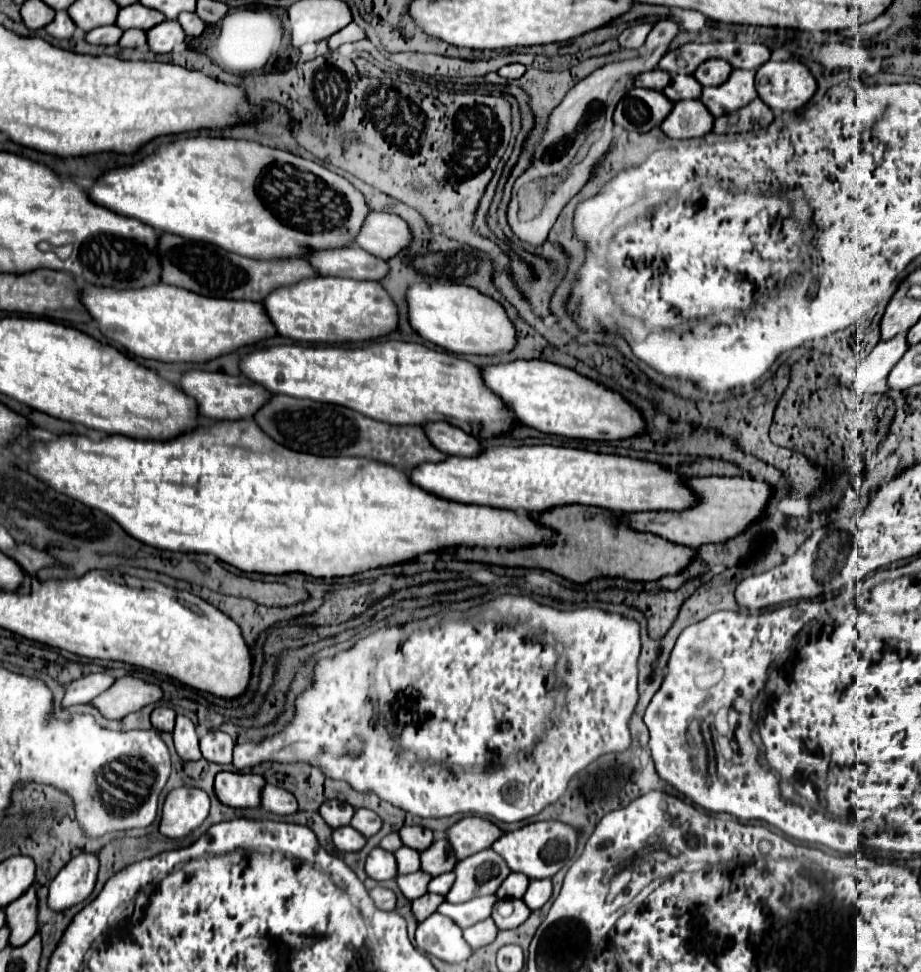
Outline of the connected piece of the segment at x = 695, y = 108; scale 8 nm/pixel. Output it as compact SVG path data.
M679 101L675 103L669 117L661 123L661 129L671 139L693 139L703 137L713 127L713 115L703 107L701 101Z

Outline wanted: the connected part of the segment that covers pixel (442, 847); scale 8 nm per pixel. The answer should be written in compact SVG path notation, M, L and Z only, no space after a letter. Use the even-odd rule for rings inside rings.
M447 839L435 841L429 849L425 849L421 853L421 869L425 873L431 873L433 877L453 871L455 865L457 865L457 859L455 859L455 853Z

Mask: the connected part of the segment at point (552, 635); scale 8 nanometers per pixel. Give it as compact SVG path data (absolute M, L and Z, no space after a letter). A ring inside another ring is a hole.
M499 597L493 603L483 605L483 607L473 607L471 611L439 611L431 619L415 621L405 627L387 627L367 639L371 639L371 643L359 641L353 649L343 651L331 659L319 661L315 669L313 685L295 703L297 717L285 727L283 733L279 733L273 739L267 739L263 743L237 745L233 751L233 765L241 771L265 759L275 759L279 763L307 761L323 769L327 777L347 781L353 789L359 789L359 791L377 793L383 801L389 801L397 805L399 809L405 809L407 813L413 813L419 817L449 817L455 813L473 813L473 815L491 815L499 821L513 823L513 821L533 817L543 807L555 803L555 799L559 799L565 793L571 775L585 769L585 765L595 761L601 753L623 751L631 743L627 723L639 699L637 657L641 653L641 641L639 641L639 623L625 619L617 613L605 613L592 606L562 611L545 605L537 605L527 597Z

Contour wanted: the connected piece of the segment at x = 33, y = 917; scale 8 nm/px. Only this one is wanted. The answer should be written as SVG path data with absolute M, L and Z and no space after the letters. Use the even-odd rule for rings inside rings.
M29 887L19 899L5 907L7 925L11 927L9 943L19 947L37 933L37 889Z

